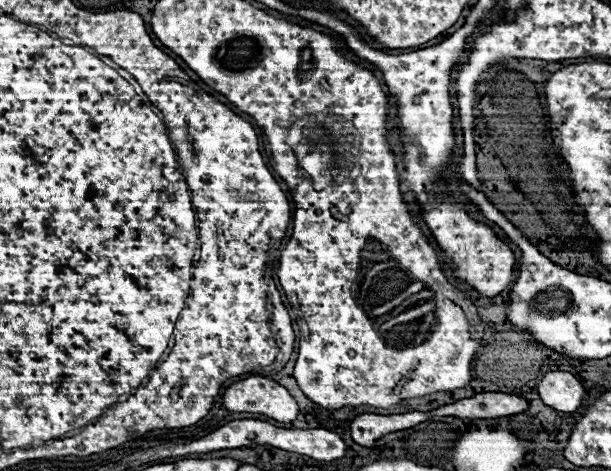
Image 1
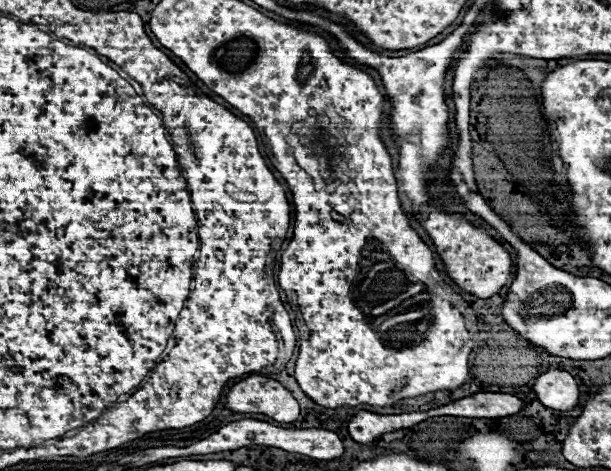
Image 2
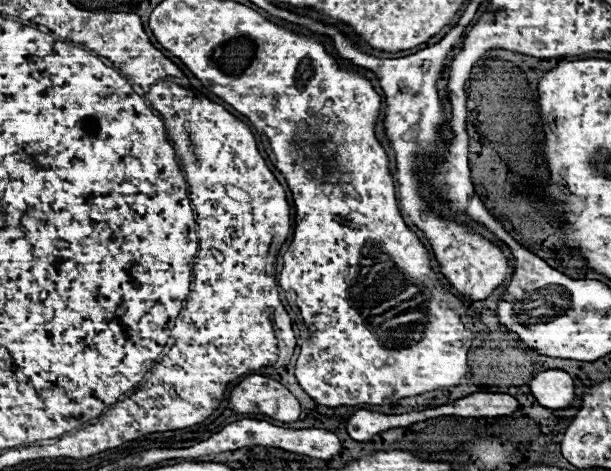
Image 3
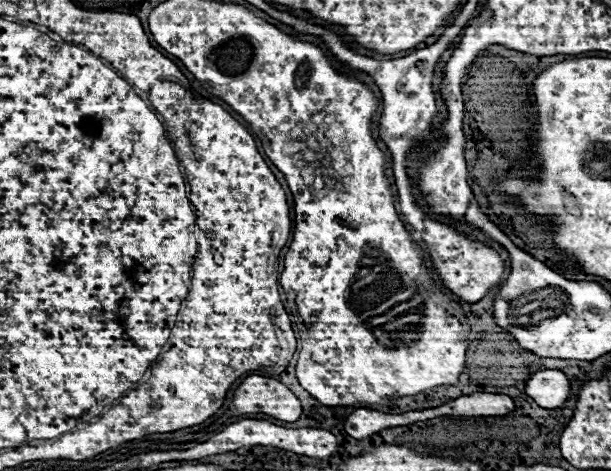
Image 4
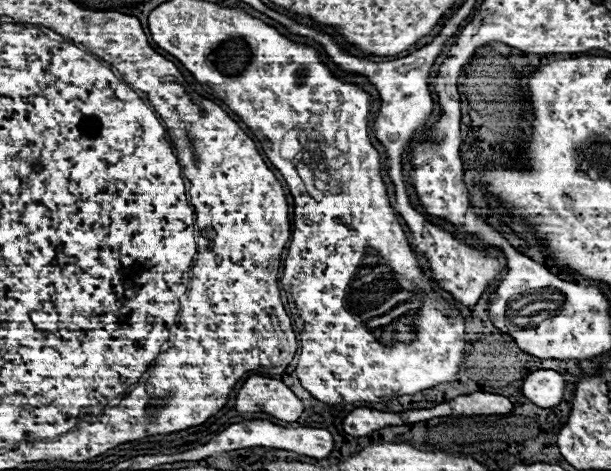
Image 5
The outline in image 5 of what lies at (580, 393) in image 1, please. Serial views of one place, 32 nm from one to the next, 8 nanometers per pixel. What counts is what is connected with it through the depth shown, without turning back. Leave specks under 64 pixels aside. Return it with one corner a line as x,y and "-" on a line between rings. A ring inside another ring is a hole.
536,370
524,378
522,392
540,408
554,408
564,400
566,382
556,370

